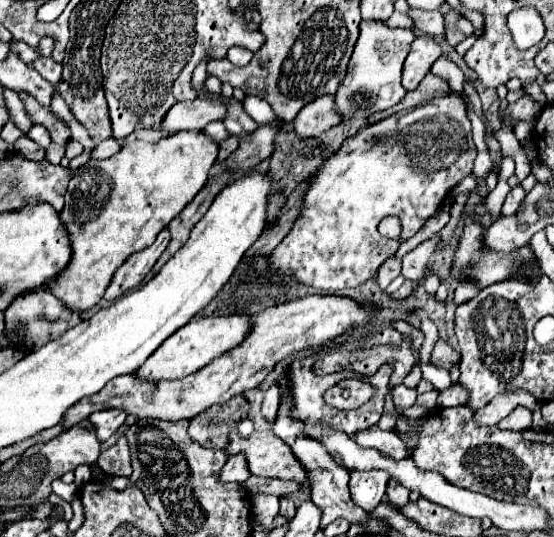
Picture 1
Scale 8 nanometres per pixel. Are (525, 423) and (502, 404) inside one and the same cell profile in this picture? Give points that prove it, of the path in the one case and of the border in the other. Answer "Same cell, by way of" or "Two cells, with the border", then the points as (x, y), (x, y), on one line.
Two cells, with the border (497, 425), (504, 418), (507, 418), (507, 415), (510, 415), (511, 411), (516, 410), (518, 406), (527, 407), (527, 409), (530, 409), (532, 412)

